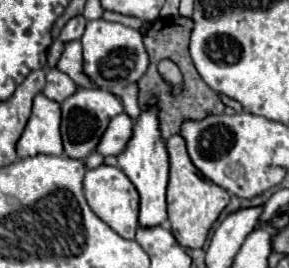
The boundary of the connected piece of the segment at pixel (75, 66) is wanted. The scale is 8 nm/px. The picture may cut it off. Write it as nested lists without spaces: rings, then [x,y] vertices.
[[[71,40],[65,44],[63,54],[57,62],[57,68],[61,72],[65,72],[73,82],[81,84],[81,86],[93,86],[87,76],[83,76],[83,56],[81,56],[81,42],[79,40]]]

